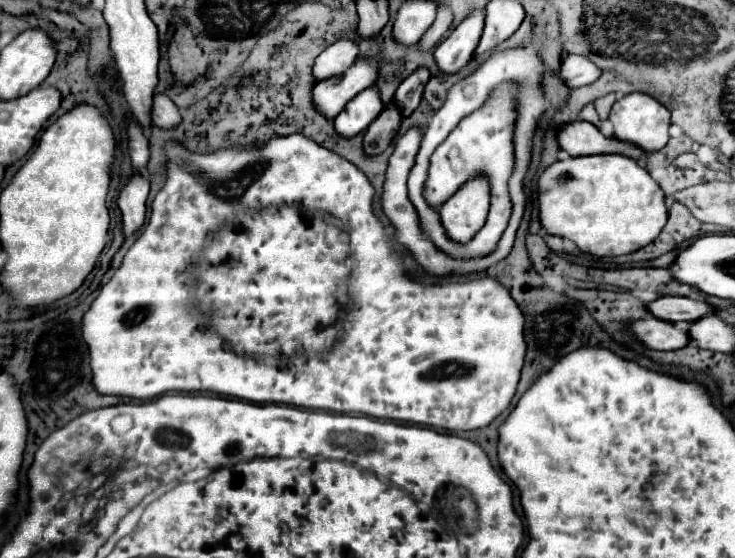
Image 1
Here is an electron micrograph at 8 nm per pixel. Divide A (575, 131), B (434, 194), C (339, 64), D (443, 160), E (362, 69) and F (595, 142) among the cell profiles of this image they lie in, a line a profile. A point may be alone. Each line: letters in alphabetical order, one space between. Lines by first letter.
A F
B D
C
E

